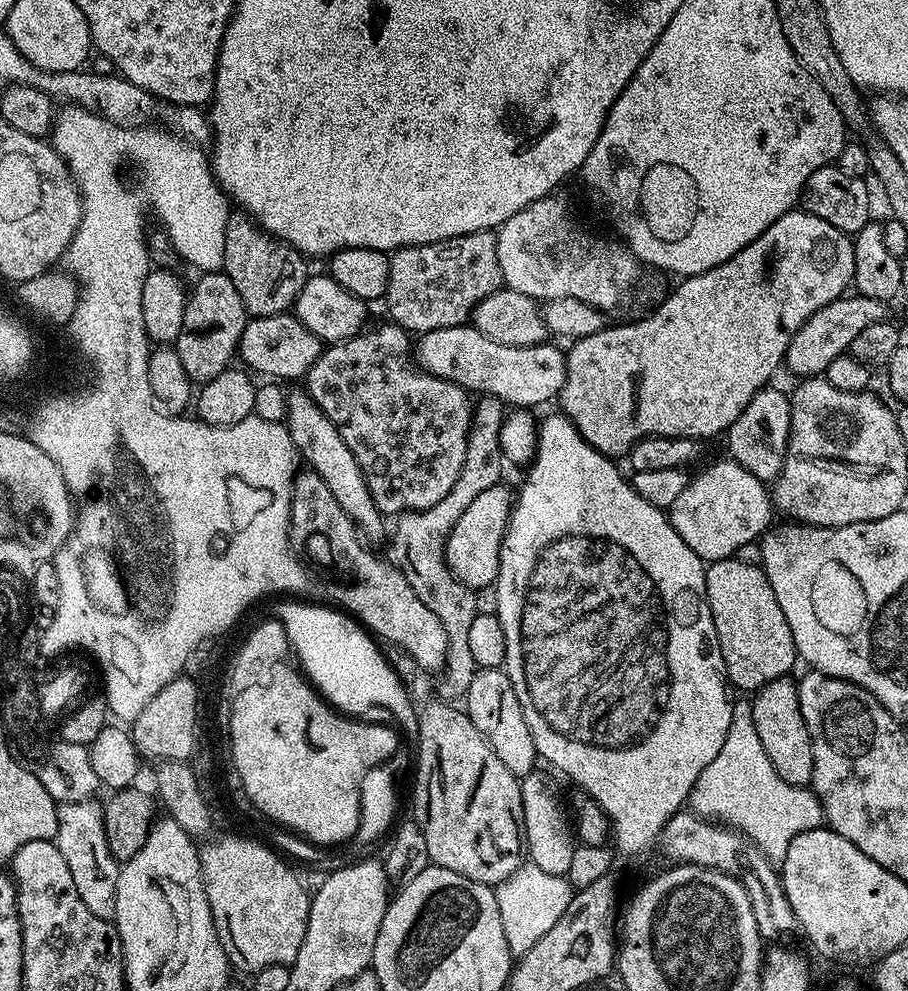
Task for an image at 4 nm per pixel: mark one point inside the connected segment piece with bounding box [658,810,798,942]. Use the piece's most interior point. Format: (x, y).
(686, 838)

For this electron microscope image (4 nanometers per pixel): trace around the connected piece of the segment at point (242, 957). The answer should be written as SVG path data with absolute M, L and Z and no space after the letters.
M220 836L211 840L205 848L199 849L200 873L204 876L216 937L224 947L229 965L233 969L241 968L247 974L261 972L266 966L275 964L293 965L306 936L309 890L304 889L303 882L275 856L277 853L271 847L263 848L258 841L247 840L244 836Z

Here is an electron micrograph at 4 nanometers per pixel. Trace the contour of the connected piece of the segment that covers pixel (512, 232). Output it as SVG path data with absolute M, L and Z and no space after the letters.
M560 194L543 196L538 202L530 202L526 210L518 210L514 218L506 218L504 225L495 229L498 246L498 266L502 266L502 278L507 287L518 294L526 294L537 302L554 298L578 298L605 314L611 314L624 300L628 287L636 280L638 261L619 239L607 240L596 232L587 232L572 217L566 201Z

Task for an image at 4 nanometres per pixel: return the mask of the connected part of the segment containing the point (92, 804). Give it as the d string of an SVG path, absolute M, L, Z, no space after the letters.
M90 799L80 804L60 804L56 809L58 830L54 843L62 858L66 858L66 866L70 866L70 874L74 878L74 886L78 886L82 902L86 902L98 918L112 920L116 914L116 883L121 865L114 854L110 854L104 829L104 809L96 803L95 799Z

